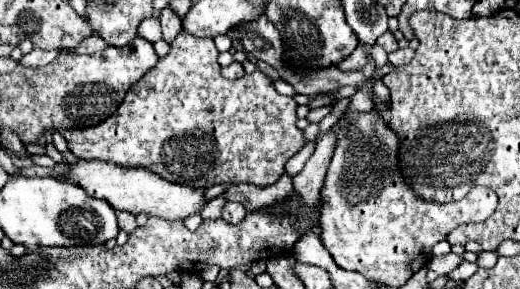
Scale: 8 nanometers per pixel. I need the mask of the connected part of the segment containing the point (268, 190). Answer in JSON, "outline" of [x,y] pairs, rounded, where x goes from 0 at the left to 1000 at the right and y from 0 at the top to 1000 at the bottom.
{"outline":[[[544,602],[529,637],[510,644],[510,651],[498,651],[490,637],[444,637],[429,664],[429,685],[437,699],[463,699],[483,734],[483,727],[525,713],[537,692],[548,692],[552,671],[560,671],[560,657],[563,657],[560,609]]]}

